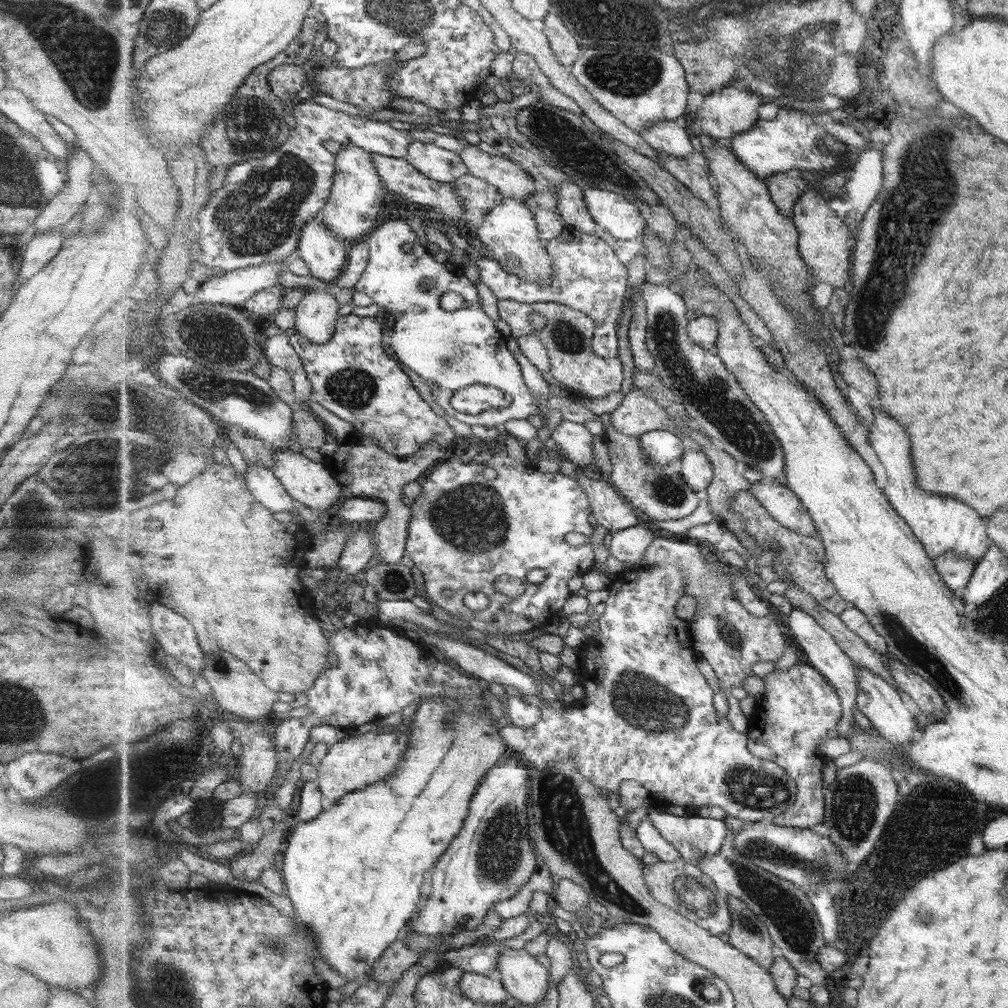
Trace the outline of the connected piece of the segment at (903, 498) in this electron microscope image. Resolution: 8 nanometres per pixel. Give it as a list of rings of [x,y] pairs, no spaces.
[[[875,410],[877,426],[879,430],[864,429],[868,434],[868,440],[875,450],[884,470],[887,474],[885,494],[895,507],[895,510],[909,523],[917,538],[924,543],[928,555],[939,558],[945,552],[953,550],[955,554],[961,554],[963,558],[973,558],[975,564],[979,564],[985,554],[989,552],[993,542],[988,534],[988,519],[983,518],[975,508],[963,502],[957,502],[955,498],[929,494],[917,486],[913,464],[911,464],[911,444],[905,430],[901,430],[901,424],[897,424],[889,414],[883,410]]]

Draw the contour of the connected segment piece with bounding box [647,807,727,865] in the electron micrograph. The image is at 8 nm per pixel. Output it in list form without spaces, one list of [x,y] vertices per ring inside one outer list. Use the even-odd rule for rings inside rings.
[[[649,807],[651,820],[661,834],[677,847],[691,864],[699,864],[705,856],[717,854],[725,842],[727,826],[723,820],[701,816],[673,816],[667,810]]]

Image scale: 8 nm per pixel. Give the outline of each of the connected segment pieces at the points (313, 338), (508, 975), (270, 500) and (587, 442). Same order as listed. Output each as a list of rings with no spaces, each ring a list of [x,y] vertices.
[[[323,289],[306,291],[295,312],[295,329],[310,342],[327,344],[336,334],[336,322],[339,320],[339,302],[335,294]]]
[[[525,949],[503,950],[499,954],[498,976],[510,995],[523,1005],[537,1006],[550,989],[550,970]]]
[[[247,462],[247,474],[244,475],[256,499],[273,512],[289,512],[297,516],[295,499],[287,493],[284,485],[275,476],[274,470],[265,465]]]
[[[564,420],[551,437],[558,451],[569,461],[581,467],[592,467],[595,462],[595,448],[593,448],[593,434],[583,424]]]

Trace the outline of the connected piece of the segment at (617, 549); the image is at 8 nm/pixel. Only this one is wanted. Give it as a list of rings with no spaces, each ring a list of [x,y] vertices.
[[[643,522],[637,526],[617,531],[612,535],[610,553],[622,562],[623,571],[640,568],[641,559],[656,536],[656,530]]]

